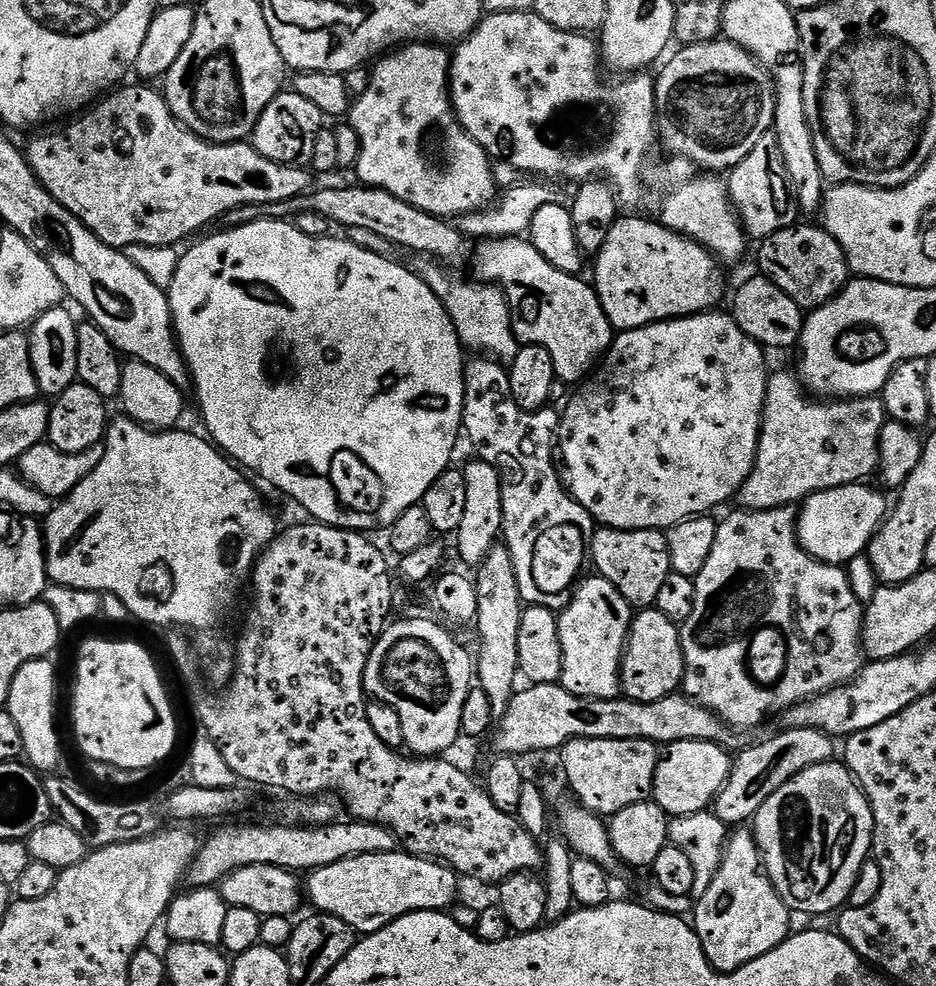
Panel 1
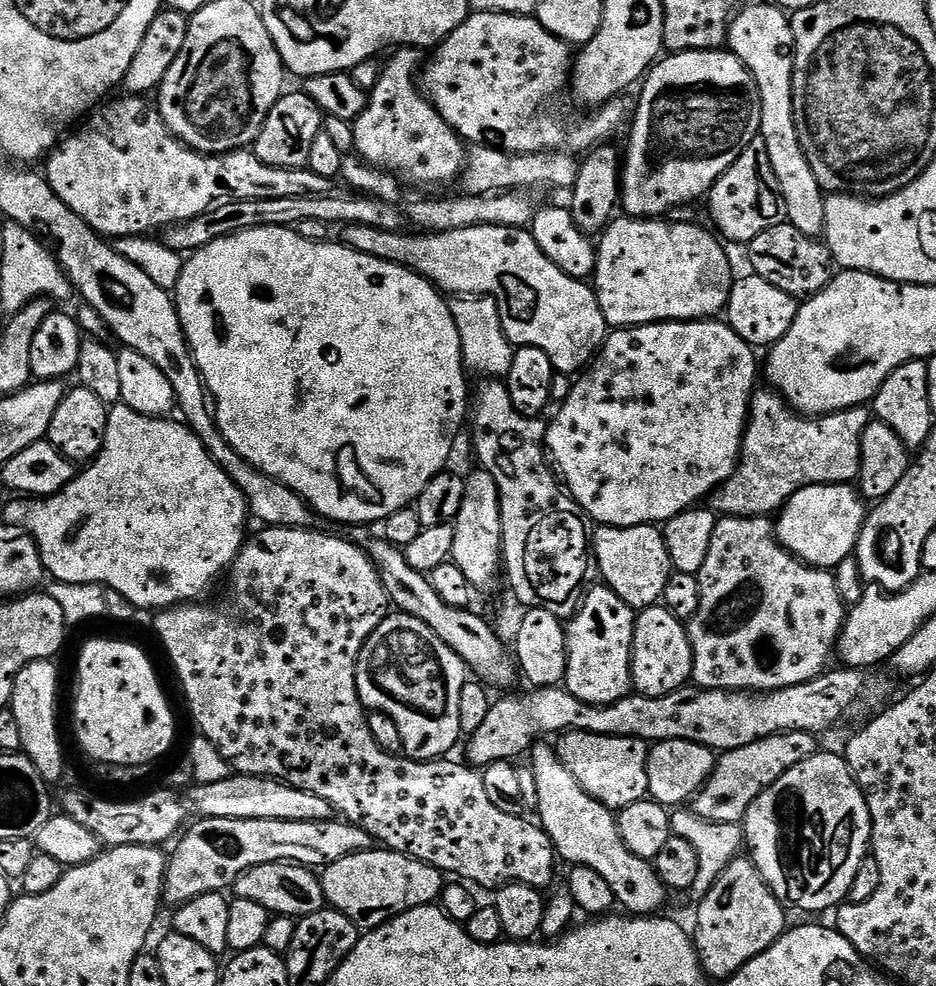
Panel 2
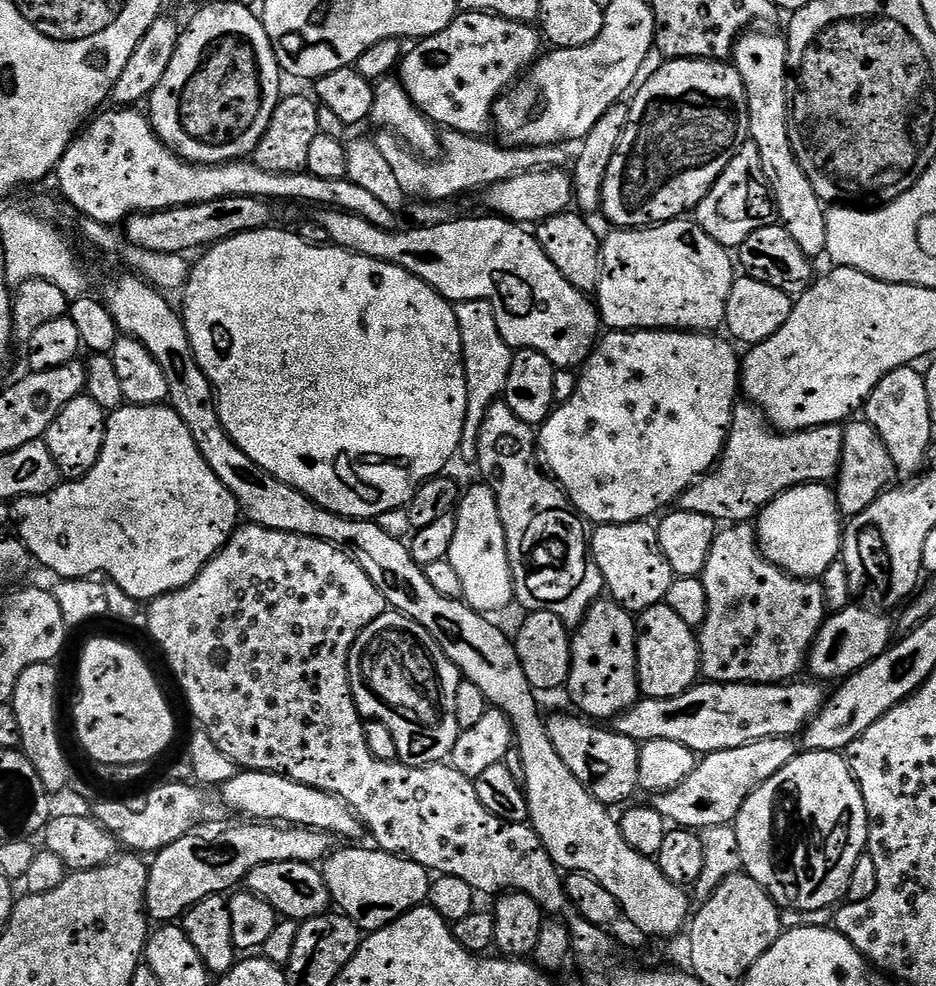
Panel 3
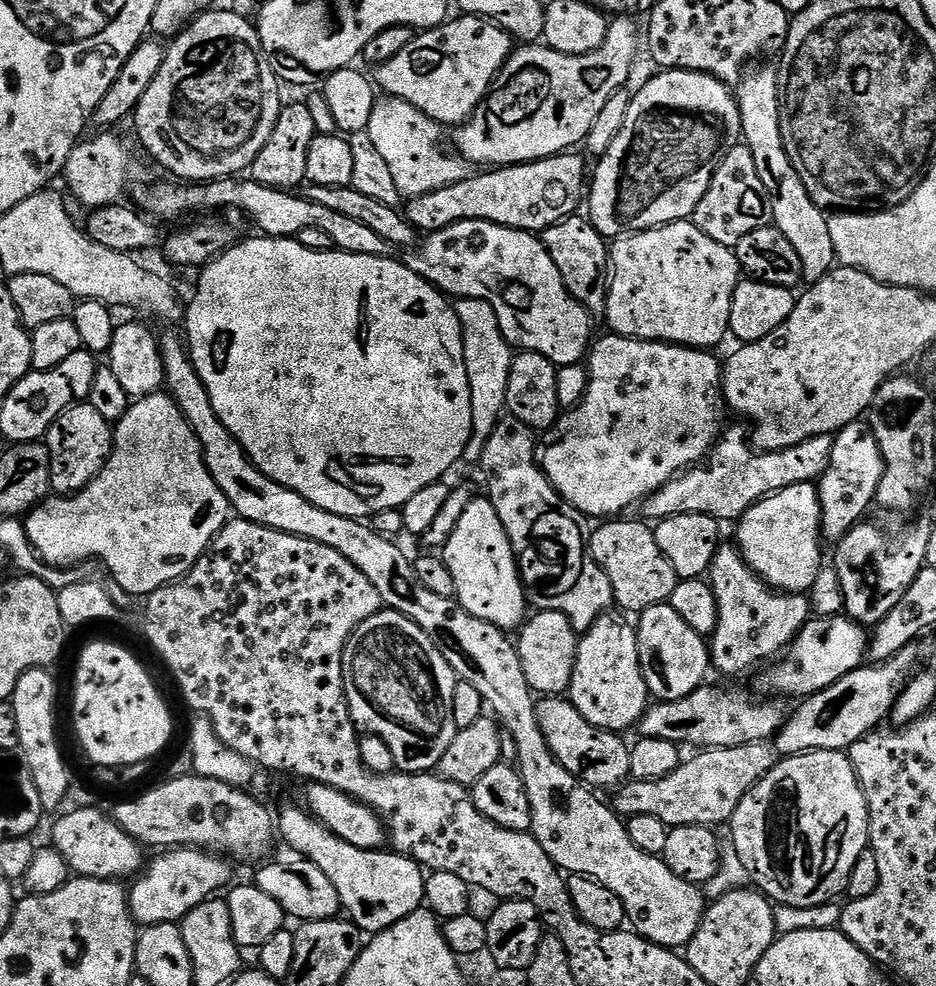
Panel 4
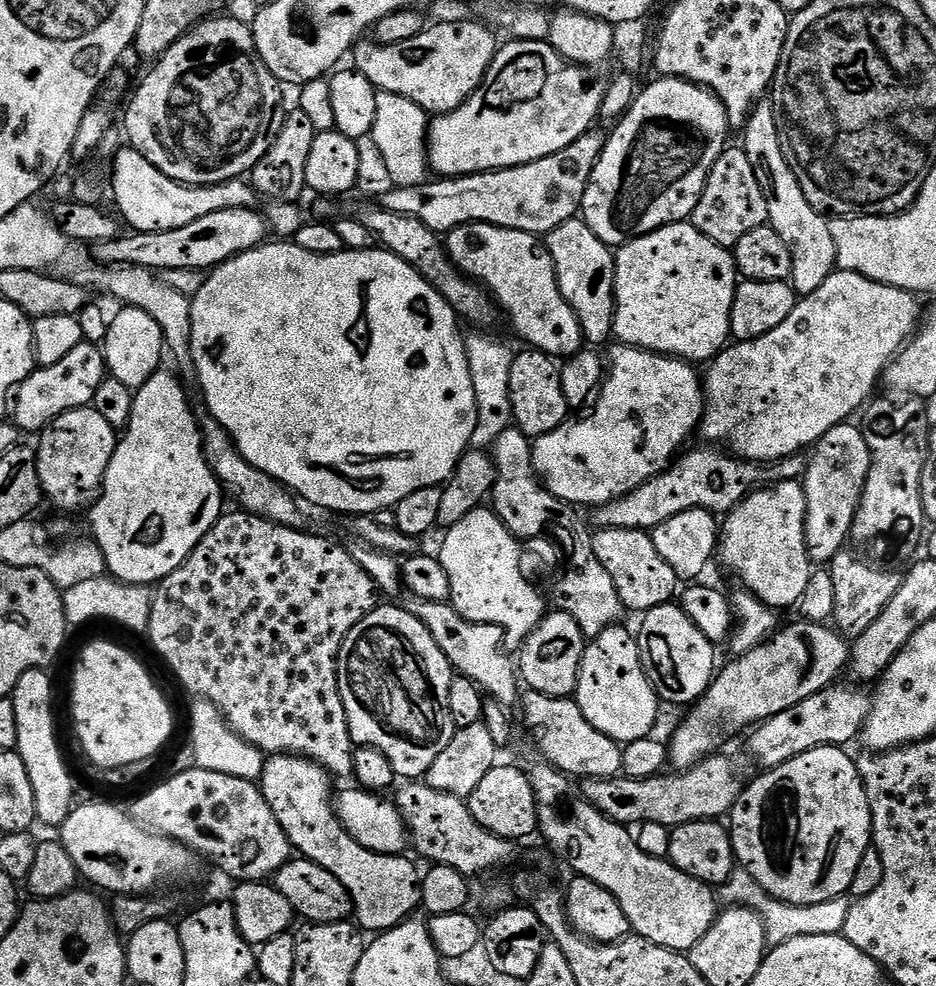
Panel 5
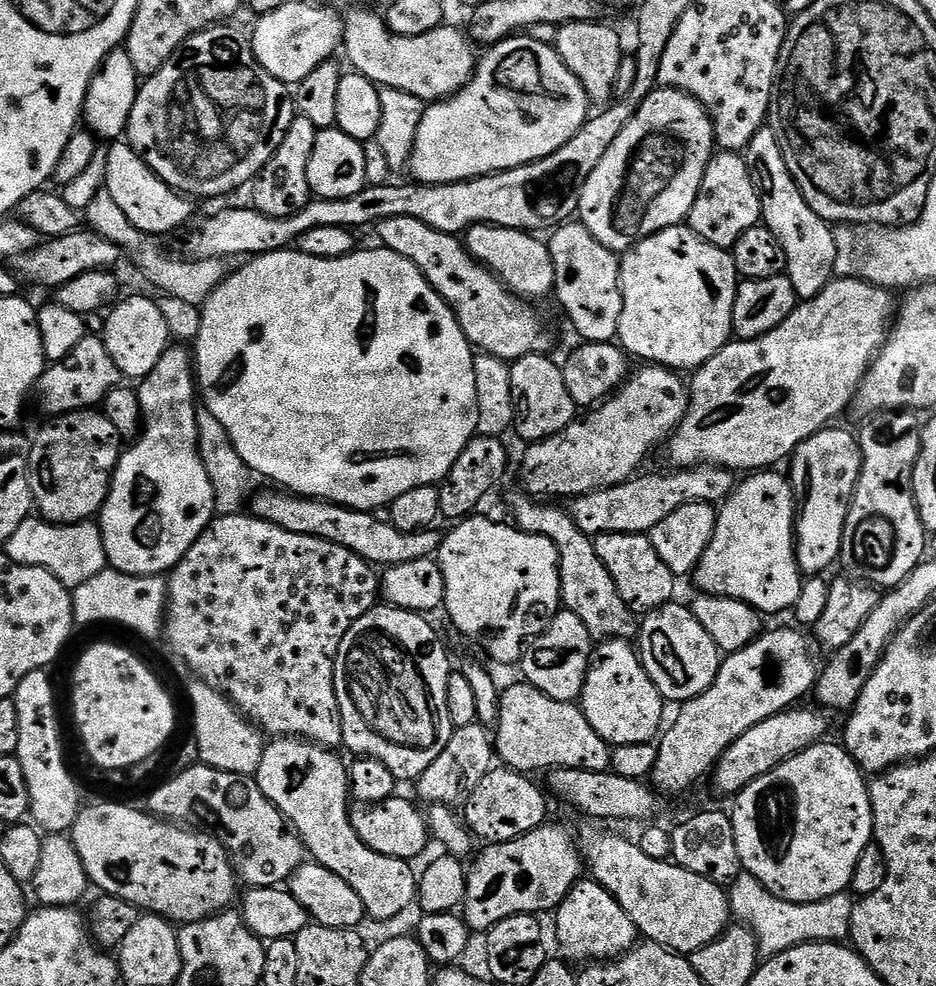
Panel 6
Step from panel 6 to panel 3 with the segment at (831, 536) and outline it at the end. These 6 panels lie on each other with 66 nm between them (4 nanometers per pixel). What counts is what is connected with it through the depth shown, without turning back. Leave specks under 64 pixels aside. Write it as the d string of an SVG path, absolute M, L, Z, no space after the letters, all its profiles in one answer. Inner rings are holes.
M853 419L844 428L840 475L834 481L834 491L837 500L840 501L841 513L851 518L857 516L859 512L865 512L886 491L893 480L894 469L890 450L886 450L886 442L882 440L882 434L878 434L878 430L874 430L874 426L870 426L867 420Z

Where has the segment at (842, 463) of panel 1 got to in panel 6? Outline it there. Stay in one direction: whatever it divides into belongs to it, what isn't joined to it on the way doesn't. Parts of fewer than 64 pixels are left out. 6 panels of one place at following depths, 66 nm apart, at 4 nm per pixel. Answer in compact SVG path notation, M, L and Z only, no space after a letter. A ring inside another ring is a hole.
M701 466L699 468L686 468L683 470L667 470L668 472L652 472L649 476L637 474L625 484L614 484L611 488L603 488L590 494L582 494L571 501L570 514L582 534L590 537L598 537L602 534L647 534L658 526L658 522L664 521L674 510L682 506L702 502L703 504L719 505L737 486L737 473L728 468L715 466Z

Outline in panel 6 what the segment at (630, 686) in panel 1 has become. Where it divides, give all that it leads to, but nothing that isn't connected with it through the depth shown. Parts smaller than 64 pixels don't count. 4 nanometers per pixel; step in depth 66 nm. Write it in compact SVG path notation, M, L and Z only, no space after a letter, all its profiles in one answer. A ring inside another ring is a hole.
M679 602L663 604L647 613L638 624L639 640L640 660L665 701L683 702L701 696L714 682L720 669L722 653L718 646L714 646L714 638L702 630L691 607L684 605L683 608Z

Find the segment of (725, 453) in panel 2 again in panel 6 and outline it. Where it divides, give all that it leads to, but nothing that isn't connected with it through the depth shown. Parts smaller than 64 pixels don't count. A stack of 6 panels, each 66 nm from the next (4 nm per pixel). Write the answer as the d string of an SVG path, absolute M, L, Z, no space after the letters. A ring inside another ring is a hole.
M640 366L615 394L593 407L589 416L581 415L566 430L529 443L520 464L523 491L533 498L575 498L632 479L643 469L644 459L671 437L686 414L689 389L676 376L670 368Z

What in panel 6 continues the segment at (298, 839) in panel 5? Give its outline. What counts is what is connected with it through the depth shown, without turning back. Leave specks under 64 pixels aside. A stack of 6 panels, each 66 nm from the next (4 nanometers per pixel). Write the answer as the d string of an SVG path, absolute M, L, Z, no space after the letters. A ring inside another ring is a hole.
M276 738L265 747L254 779L264 797L274 802L296 829L307 855L347 882L354 894L362 898L369 917L392 919L417 903L417 873L412 873L413 865L409 861L378 854L358 838L350 815L349 765L336 755L335 751L311 740Z

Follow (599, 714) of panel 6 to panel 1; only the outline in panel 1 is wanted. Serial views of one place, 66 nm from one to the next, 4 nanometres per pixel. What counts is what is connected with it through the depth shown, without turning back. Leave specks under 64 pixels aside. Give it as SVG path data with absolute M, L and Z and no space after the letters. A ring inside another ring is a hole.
M592 574L592 577L581 579L575 585L572 592L572 601L559 613L558 616L558 638L562 642L562 674L558 683L566 690L570 690L570 694L578 694L582 698L598 698L599 700L615 700L621 695L620 687L620 660L624 657L624 646L628 643L628 630L632 626L632 617L634 609L632 605L626 602L626 598L622 598L622 594L618 594L618 590L607 578L599 574Z

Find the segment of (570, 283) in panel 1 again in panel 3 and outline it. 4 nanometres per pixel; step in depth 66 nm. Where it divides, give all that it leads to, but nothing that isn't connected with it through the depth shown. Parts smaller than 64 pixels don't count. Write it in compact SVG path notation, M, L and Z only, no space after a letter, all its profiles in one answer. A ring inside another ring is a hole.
M320 208L315 212L317 213L312 216L312 222L326 230L335 247L398 266L422 278L422 282L429 284L438 295L453 305L467 300L490 302L502 338L513 350L538 350L546 354L546 358L550 358L557 370L576 370L587 361L598 343L602 321L597 305L593 301L591 304L588 301L591 299L585 293L570 286L570 282L566 282L566 278L558 274L558 266L550 262L546 250L542 250L535 235L527 227L505 220L503 216L483 214L484 216L472 216L469 220L451 218L444 224L428 227L408 226L405 232L400 232L401 230L379 228L374 226L374 222L366 222L366 218L358 218L358 214L346 211Z

